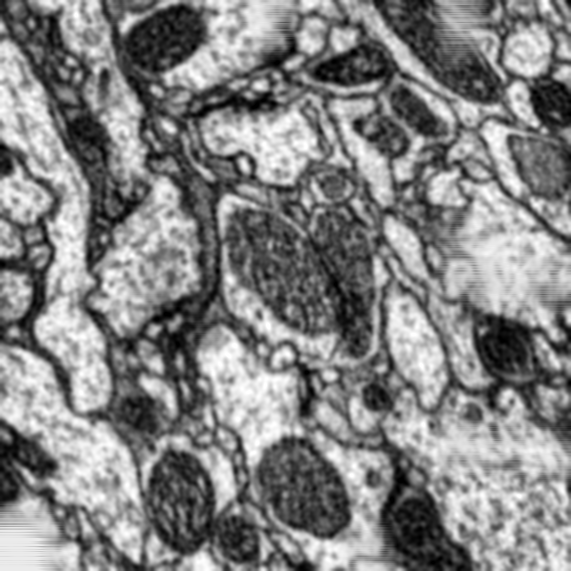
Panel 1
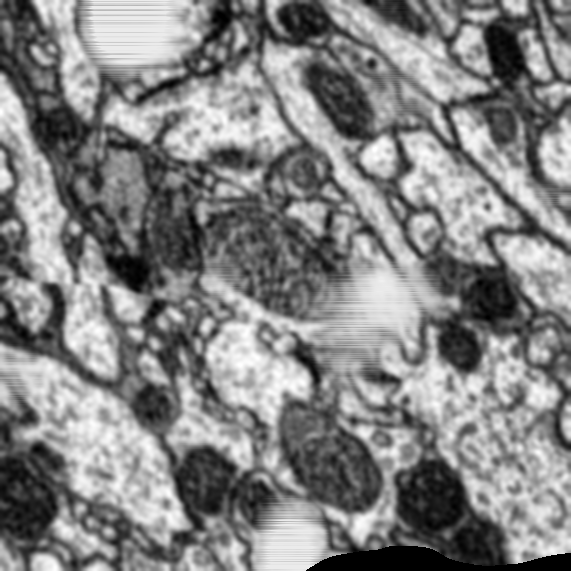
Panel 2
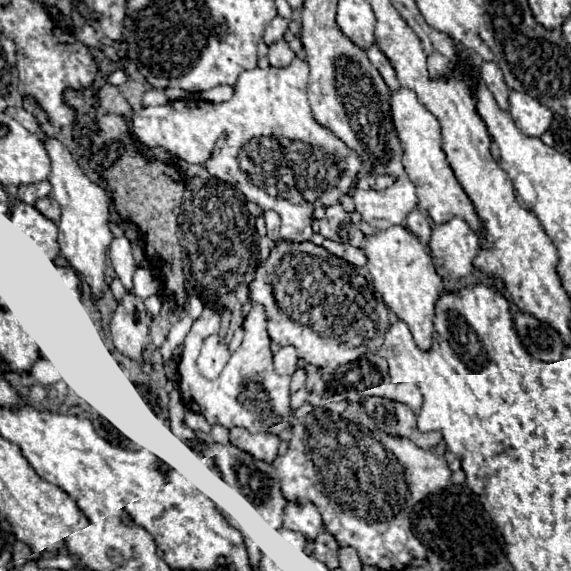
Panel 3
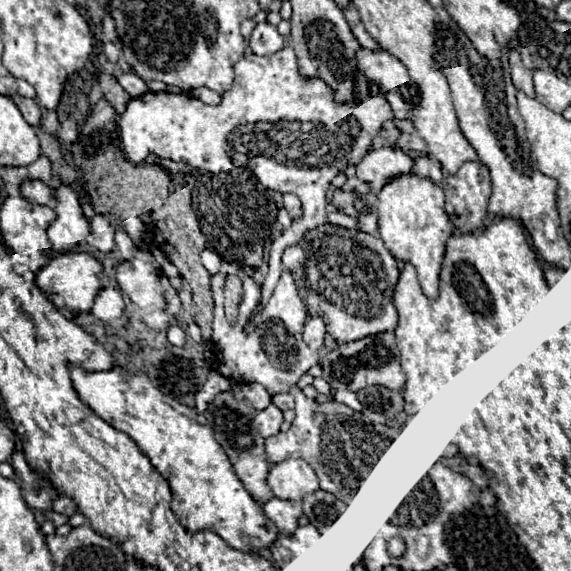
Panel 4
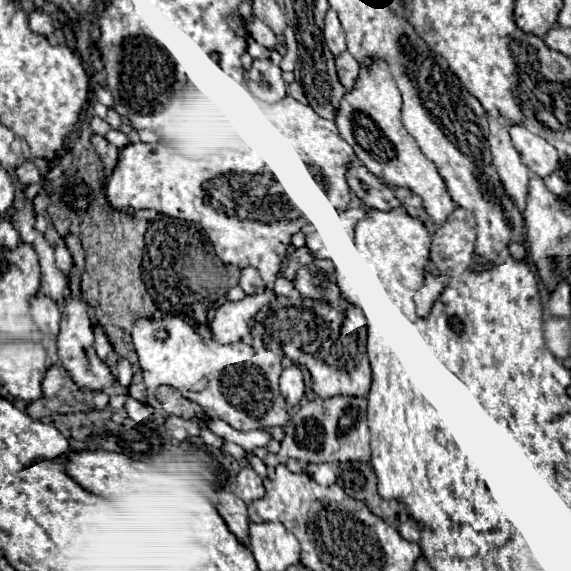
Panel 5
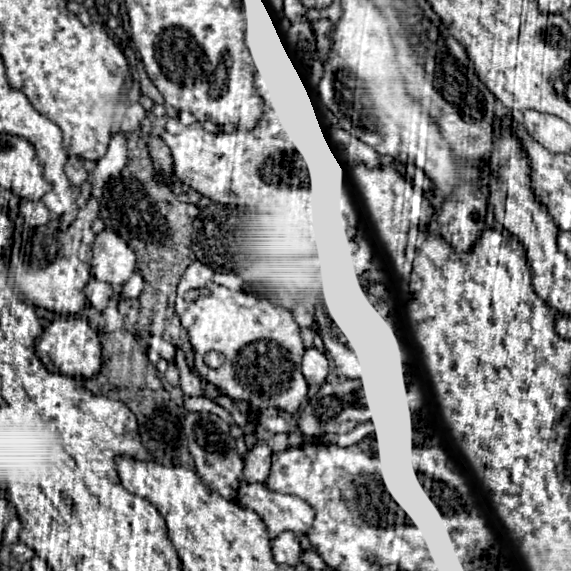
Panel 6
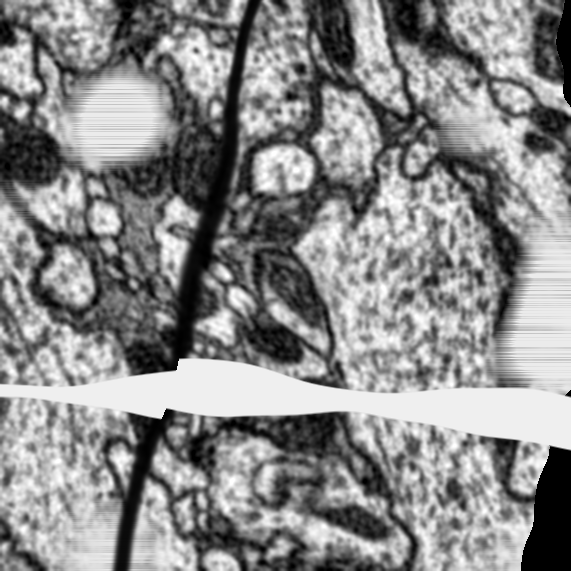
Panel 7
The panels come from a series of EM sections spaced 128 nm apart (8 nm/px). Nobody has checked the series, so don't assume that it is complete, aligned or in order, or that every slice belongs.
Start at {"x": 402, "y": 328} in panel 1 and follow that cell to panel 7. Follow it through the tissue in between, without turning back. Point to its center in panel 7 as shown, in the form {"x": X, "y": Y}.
{"x": 350, "y": 140}

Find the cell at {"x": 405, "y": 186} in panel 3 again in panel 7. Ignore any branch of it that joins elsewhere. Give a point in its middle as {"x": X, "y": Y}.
{"x": 284, "y": 169}

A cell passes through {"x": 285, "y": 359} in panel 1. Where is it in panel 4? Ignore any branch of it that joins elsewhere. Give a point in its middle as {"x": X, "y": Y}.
{"x": 314, "y": 336}

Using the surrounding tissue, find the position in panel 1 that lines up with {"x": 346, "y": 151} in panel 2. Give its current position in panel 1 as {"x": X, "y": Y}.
{"x": 387, "y": 187}

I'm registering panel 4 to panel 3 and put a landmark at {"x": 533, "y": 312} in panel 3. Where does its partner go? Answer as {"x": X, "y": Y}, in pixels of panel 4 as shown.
{"x": 550, "y": 269}

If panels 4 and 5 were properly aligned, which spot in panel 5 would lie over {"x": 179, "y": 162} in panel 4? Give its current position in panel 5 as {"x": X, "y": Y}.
{"x": 151, "y": 207}

